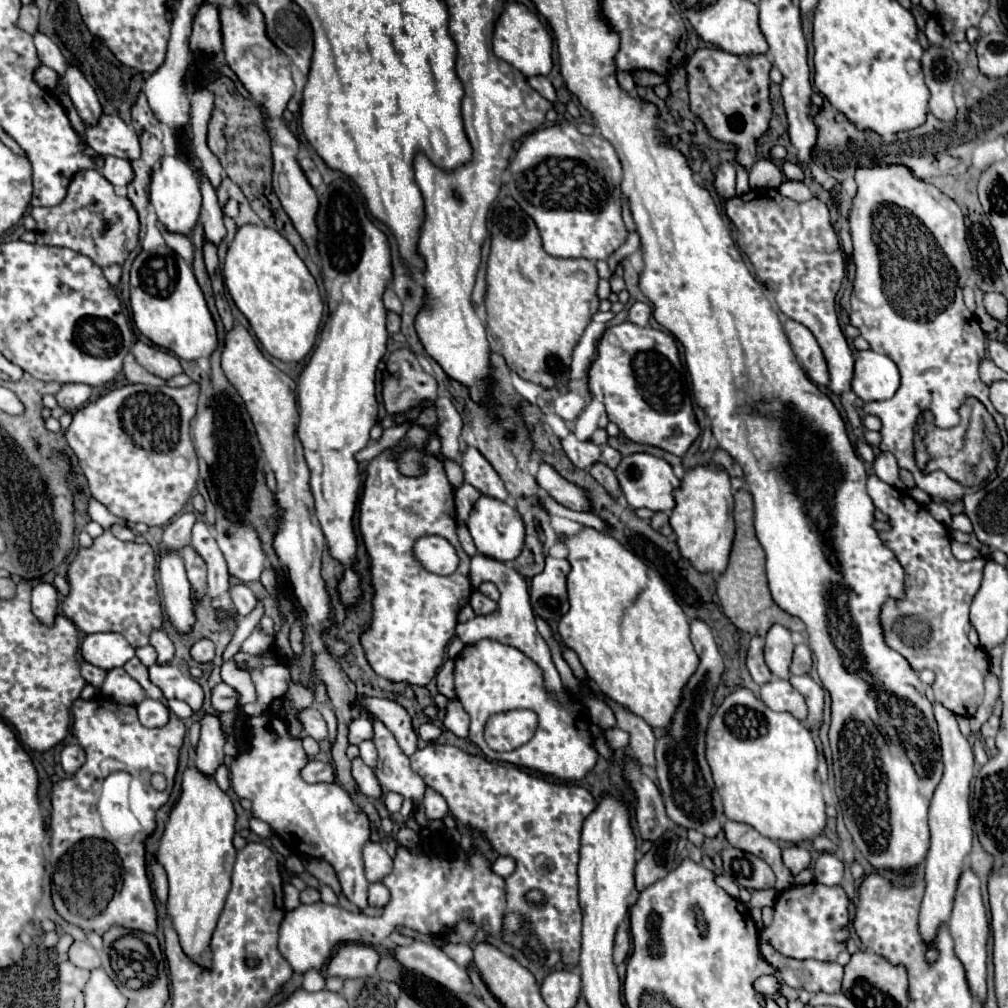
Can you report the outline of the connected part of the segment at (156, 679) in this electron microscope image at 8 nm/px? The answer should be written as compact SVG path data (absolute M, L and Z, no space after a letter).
M170 664L150 666L148 676L152 684L156 684L168 700L170 698L184 700L194 710L194 714L202 714L200 710L202 710L204 692L196 680L192 680L190 676L184 676L176 666L170 666Z

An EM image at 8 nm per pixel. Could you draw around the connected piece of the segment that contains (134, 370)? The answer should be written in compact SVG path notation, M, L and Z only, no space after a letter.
M128 354L128 356L124 358L124 374L126 374L126 378L128 378L130 382L134 382L134 384L150 384L150 386L164 386L164 384L166 384L166 380L162 380L162 378L158 378L158 376L152 376L150 372L146 372L146 370L134 360L132 354Z

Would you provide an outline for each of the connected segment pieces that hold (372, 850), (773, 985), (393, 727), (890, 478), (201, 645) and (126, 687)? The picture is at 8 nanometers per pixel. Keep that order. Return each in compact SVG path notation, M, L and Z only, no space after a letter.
M368 842L364 846L364 864L368 882L380 882L392 872L392 858L380 844L374 842Z
M760 976L754 980L754 988L758 994L768 996L768 994L776 994L780 990L780 984L774 976Z
M362 698L362 712L380 718L386 728L396 736L400 748L406 756L412 756L418 748L418 734L412 728L410 714L396 702L388 698Z
M882 452L876 460L874 460L874 472L876 472L876 476L882 480L882 482L886 482L886 484L890 484L890 486L896 486L896 488L900 488L900 490L906 490L906 486L900 482L900 476L898 476L898 464L896 464L896 458L892 456L892 454L888 454L888 452Z
M202 638L202 640L198 640L198 642L190 648L190 656L192 656L192 660L198 662L198 664L212 662L212 658L214 658L214 644L212 644L210 640Z
M124 668L110 670L100 692L108 700L114 700L118 704L128 704L128 706L138 706L146 698L144 688L132 676L128 676Z

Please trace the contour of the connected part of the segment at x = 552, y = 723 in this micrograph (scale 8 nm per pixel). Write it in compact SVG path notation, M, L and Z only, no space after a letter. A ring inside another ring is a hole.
M480 640L478 644L464 646L456 658L454 670L456 696L470 716L470 740L496 762L510 762L548 774L556 780L576 782L582 780L598 760L594 738L590 732L588 708L582 700L568 696L568 702L558 702L552 692L544 688L542 668L520 650L500 644L496 640ZM514 708L532 708L538 714L538 728L532 740L512 752L496 752L484 742L484 724L490 716Z

